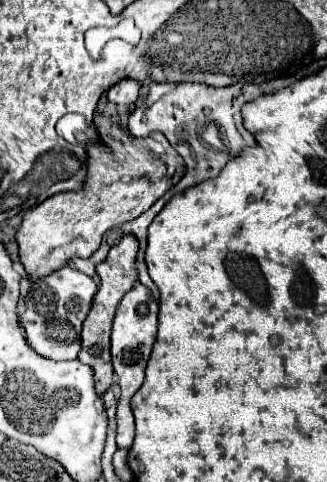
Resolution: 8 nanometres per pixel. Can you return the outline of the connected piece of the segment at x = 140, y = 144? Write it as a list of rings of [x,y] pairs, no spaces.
[[[96,113],[94,115],[94,127],[98,131],[100,141],[90,143],[86,147],[88,153],[88,175],[80,191],[66,191],[56,193],[42,201],[40,205],[28,209],[24,213],[22,225],[16,233],[16,241],[20,247],[20,261],[26,267],[26,273],[32,281],[50,275],[52,271],[68,265],[72,257],[90,257],[104,237],[104,233],[112,227],[118,227],[126,221],[136,219],[146,209],[150,209],[168,189],[172,189],[184,175],[186,167],[182,157],[174,151],[174,147],[168,143],[168,139],[162,133],[152,133],[148,137],[132,137],[128,129],[114,123],[110,117]]]

